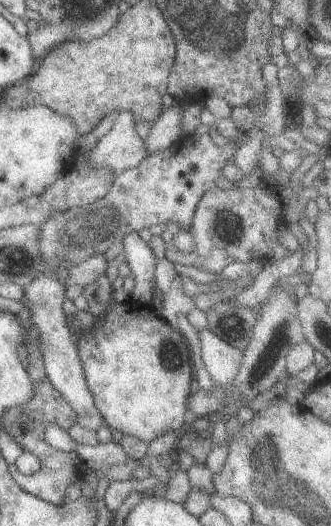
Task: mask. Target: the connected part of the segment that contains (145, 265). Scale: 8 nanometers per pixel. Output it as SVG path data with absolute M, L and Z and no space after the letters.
M135 231L125 235L121 242L123 246L121 254L124 255L126 265L134 280L134 287L128 296L136 303L146 306L156 289L154 286L156 258L150 250L149 243L138 237L138 233Z

